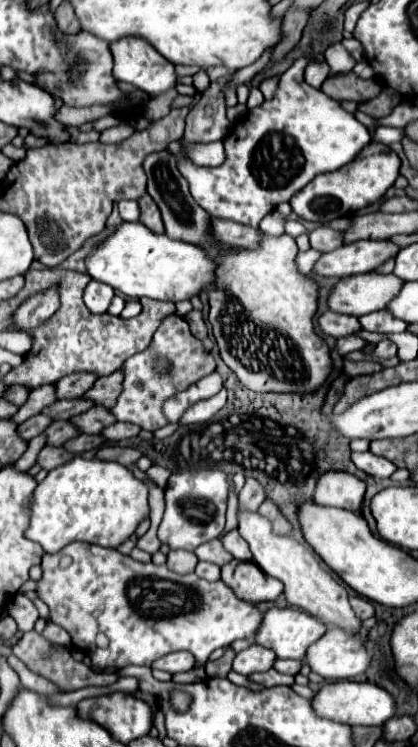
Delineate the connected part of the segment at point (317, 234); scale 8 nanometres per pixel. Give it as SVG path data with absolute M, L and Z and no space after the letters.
M318 227L310 233L310 247L316 251L332 251L334 247L342 245L342 233L330 227Z

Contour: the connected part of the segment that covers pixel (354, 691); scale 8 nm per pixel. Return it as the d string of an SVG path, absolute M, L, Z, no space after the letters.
M338 681L324 685L312 699L314 711L326 719L334 719L346 725L384 725L396 713L394 697L374 683L358 683L358 681Z

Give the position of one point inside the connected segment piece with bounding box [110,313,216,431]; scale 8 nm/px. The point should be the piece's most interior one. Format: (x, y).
(139, 403)

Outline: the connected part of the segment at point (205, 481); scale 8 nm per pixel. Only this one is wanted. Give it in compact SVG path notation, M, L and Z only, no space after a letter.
M182 469L170 475L166 485L166 509L158 527L158 539L170 549L194 551L198 545L220 537L226 523L226 473L218 469Z

